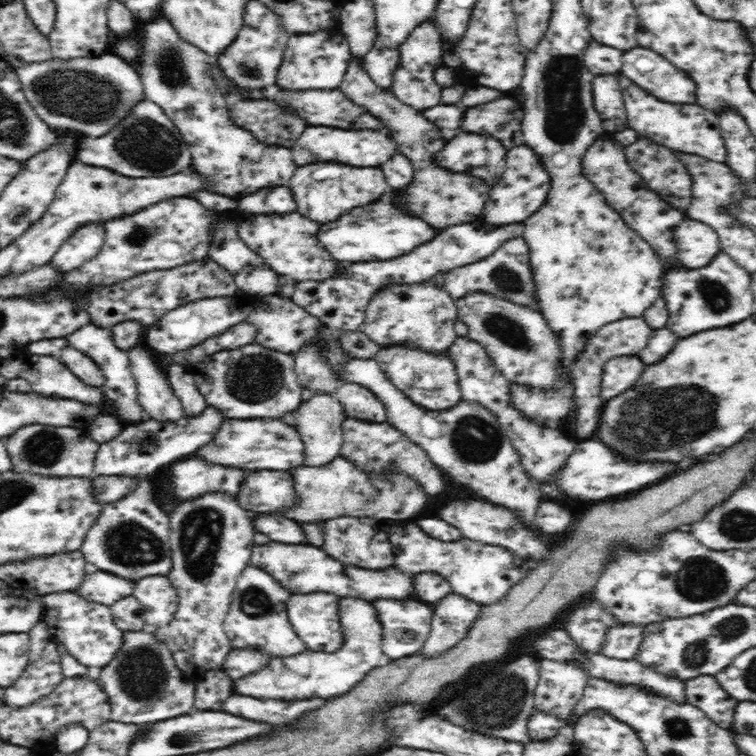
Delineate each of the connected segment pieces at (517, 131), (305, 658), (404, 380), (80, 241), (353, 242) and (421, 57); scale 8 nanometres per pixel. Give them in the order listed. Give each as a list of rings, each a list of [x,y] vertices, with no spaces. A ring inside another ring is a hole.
[[[500,98],[484,106],[464,112],[460,130],[470,134],[490,134],[502,142],[506,150],[524,144],[522,140],[522,104],[512,98]]]
[[[339,597],[339,621],[343,643],[336,652],[303,650],[294,656],[274,657],[262,671],[250,674],[234,684],[234,692],[254,698],[272,700],[306,700],[306,698],[338,698],[350,692],[376,666],[384,666],[390,658],[382,652],[382,625],[376,608],[364,599]]]
[[[388,345],[380,347],[375,356],[386,378],[411,401],[432,411],[449,409],[462,400],[456,365],[448,351],[432,353],[414,345]]]
[[[88,224],[78,228],[72,236],[54,254],[50,264],[53,268],[67,273],[81,268],[93,260],[100,252],[105,242],[106,230],[104,224]]]
[[[384,194],[374,204],[366,204],[364,208],[354,208],[354,210],[346,212],[344,216],[340,216],[335,222],[322,224],[320,232],[317,234],[317,243],[324,248],[324,251],[330,253],[330,257],[334,261],[352,264],[372,262],[374,260],[394,260],[394,258],[400,258],[400,256],[414,252],[414,248],[428,243],[436,236],[438,230],[430,224],[420,218],[414,218],[410,214],[404,214],[400,208],[392,206],[390,202],[392,202],[392,194]]]
[[[432,20],[422,22],[409,33],[408,38],[399,48],[400,60],[398,60],[397,70],[393,72],[392,93],[398,100],[418,110],[440,105],[441,96],[438,92],[440,88],[438,84],[434,84],[434,71],[444,66],[441,45],[440,33]]]

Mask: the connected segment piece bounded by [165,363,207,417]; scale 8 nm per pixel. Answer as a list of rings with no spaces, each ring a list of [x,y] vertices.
[[[170,364],[166,367],[168,380],[174,388],[174,394],[180,399],[186,417],[199,415],[206,407],[205,396],[196,388],[192,374],[188,374],[180,364]]]

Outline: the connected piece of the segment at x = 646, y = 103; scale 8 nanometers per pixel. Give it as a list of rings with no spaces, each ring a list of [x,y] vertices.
[[[620,73],[616,75],[619,75],[619,85],[627,114],[626,126],[638,132],[640,137],[652,138],[658,144],[664,144],[672,150],[703,156],[708,160],[725,164],[727,150],[716,113],[696,104],[660,102],[626,76]]]

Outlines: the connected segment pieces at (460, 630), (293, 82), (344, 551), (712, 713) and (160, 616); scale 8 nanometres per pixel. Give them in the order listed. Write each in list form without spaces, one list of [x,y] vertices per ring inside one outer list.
[[[450,594],[434,606],[432,632],[422,648],[422,656],[434,658],[444,654],[444,650],[454,648],[470,630],[480,614],[480,606],[464,596]]]
[[[340,27],[326,29],[326,32],[292,36],[286,44],[284,62],[278,70],[278,86],[284,90],[332,90],[338,88],[346,74],[351,50]]]
[[[339,516],[316,522],[323,530],[322,550],[338,562],[360,566],[360,568],[390,568],[394,564],[394,550],[390,546],[390,524],[392,520],[378,520],[369,516]]]
[[[701,675],[684,681],[687,700],[700,711],[708,714],[710,720],[722,724],[722,728],[732,730],[732,714],[736,700],[730,700],[726,692],[716,682],[716,676]]]
[[[145,576],[133,585],[133,595],[142,605],[147,629],[165,627],[178,606],[178,595],[167,576]]]

